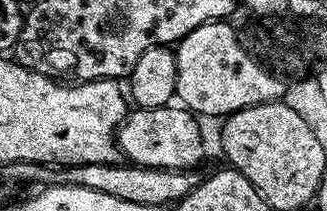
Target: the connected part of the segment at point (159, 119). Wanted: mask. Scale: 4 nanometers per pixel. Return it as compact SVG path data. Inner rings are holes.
M183 105L133 110L118 128L123 158L137 167L156 167L159 171L196 169L204 155L204 135L199 122Z

